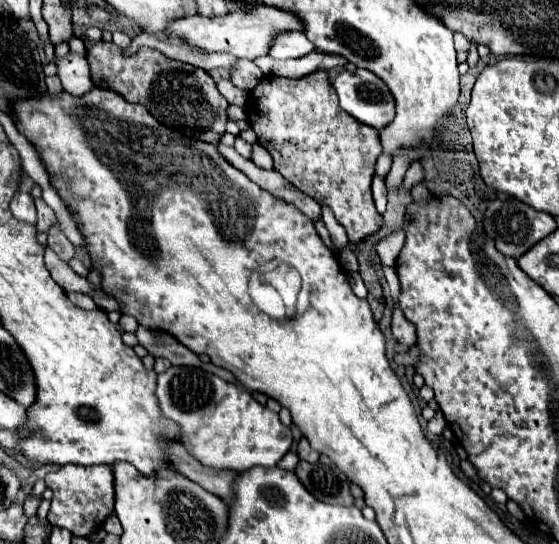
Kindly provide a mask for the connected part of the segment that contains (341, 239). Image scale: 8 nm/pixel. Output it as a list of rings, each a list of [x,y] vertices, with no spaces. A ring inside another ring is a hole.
[[[325,206],[323,208],[323,222],[325,222],[325,226],[327,226],[327,230],[329,230],[329,234],[331,234],[331,240],[333,240],[333,246],[337,248],[337,250],[341,250],[349,240],[347,240],[347,234],[345,234],[345,228],[333,218],[333,214],[331,214],[331,210]]]

